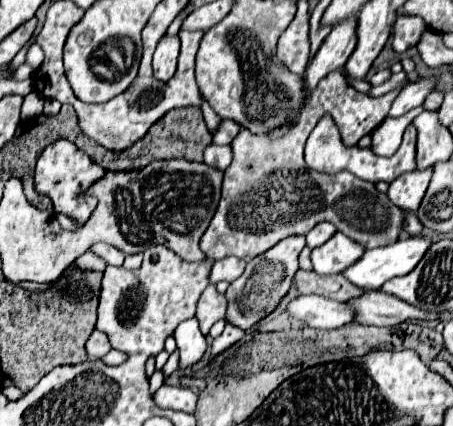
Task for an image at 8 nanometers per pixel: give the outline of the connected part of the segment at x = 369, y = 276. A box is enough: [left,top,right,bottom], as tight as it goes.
[344,236,434,290]

